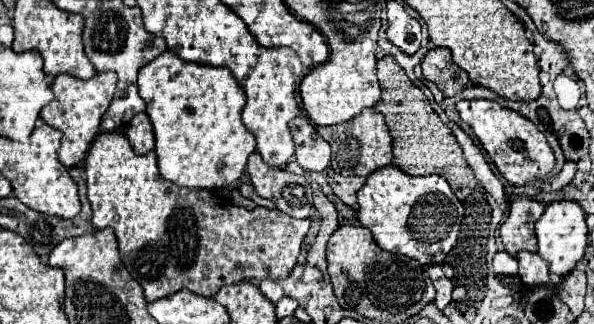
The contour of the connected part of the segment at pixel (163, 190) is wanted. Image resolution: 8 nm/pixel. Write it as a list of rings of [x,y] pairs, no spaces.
[[[101,132],[88,149],[84,163],[88,199],[92,205],[92,225],[96,229],[112,227],[118,239],[118,251],[128,273],[142,285],[146,301],[168,297],[180,289],[188,289],[202,297],[214,297],[224,285],[240,281],[286,279],[296,267],[302,239],[308,233],[310,217],[294,219],[278,209],[256,207],[252,211],[232,205],[208,189],[188,189],[168,183],[158,173],[154,151],[136,155],[122,133]]]

